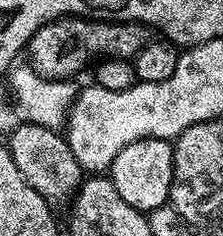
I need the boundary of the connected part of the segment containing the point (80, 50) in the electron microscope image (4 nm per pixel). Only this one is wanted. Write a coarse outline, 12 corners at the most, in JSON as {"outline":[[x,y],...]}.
{"outline":[[88,17],[45,23],[28,62],[72,80],[106,59],[134,60],[151,42],[143,23]]}

